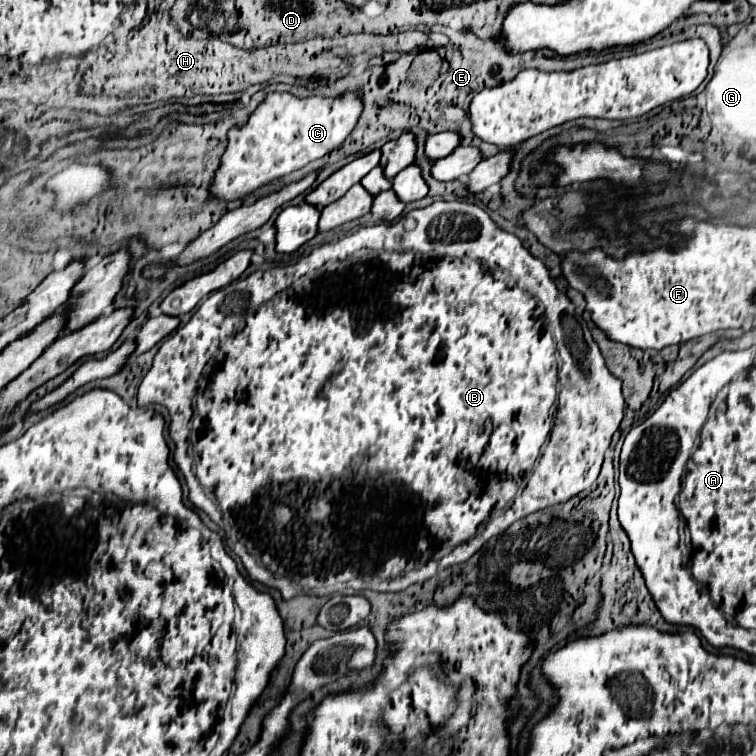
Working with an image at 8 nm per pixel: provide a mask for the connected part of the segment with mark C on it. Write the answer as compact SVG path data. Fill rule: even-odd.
M360 89L346 91L338 97L296 97L286 91L268 93L248 115L244 125L234 125L228 131L228 145L208 185L210 199L224 203L244 199L274 179L302 169L310 161L322 159L344 143L356 127L362 111L364 103Z

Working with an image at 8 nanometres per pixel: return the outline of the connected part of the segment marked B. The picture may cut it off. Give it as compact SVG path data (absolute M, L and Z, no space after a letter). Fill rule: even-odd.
M436 201L436 203L432 203L432 205L424 207L424 209L408 211L396 223L378 223L378 225L362 227L360 231L356 231L356 233L346 237L346 247L342 247L342 239L340 239L338 243L328 243L328 245L322 245L322 247L314 249L310 255L302 257L300 261L293 265L278 264L268 270L257 270L254 273L250 273L246 279L234 281L234 283L214 291L212 295L208 295L208 299L198 307L198 311L192 315L192 319L184 327L176 329L174 335L170 335L170 337L166 337L162 341L162 345L160 345L156 357L154 357L152 369L144 375L144 379L140 383L140 389L138 389L138 405L148 405L148 403L166 405L168 411L170 411L170 417L172 417L170 435L172 435L172 441L176 443L174 461L180 467L180 471L184 473L184 479L186 479L186 485L188 485L188 491L190 491L188 499L196 507L204 509L208 513L208 517L212 521L216 521L218 527L224 529L226 539L228 539L228 547L242 559L248 575L252 579L258 579L260 583L264 583L268 587L276 587L282 593L284 599L292 599L296 595L336 595L336 593L362 591L362 589L404 591L414 583L424 583L424 581L432 579L434 575L438 575L446 567L452 567L456 563L464 563L488 539L492 539L494 535L500 535L502 531L506 531L514 521L518 521L518 519L522 519L522 517L526 517L526 515L530 515L534 511L540 511L544 507L550 507L550 505L556 505L556 503L564 503L570 497L578 495L580 491L588 489L596 481L596 477L600 473L600 467L602 467L602 461L604 461L604 451L608 449L608 445L612 441L612 435L616 433L616 429L618 429L618 425L620 425L620 421L624 417L622 415L622 411L624 411L622 381L618 377L614 377L608 371L608 367L604 365L604 357L602 357L596 341L592 339L588 323L576 313L574 303L568 299L568 295L558 291L558 287L552 281L546 265L540 259L532 257L530 251L522 245L522 241L516 235L512 235L508 231L502 231L488 217L486 211L482 211L476 205L462 203L462 201L450 201L450 203L448 201ZM196 387L198 387L198 393L196 393L196 405L194 405L194 415L192 415L190 403L192 403ZM190 415L192 415L192 433L190 433L190 457L188 457L188 421L190 421ZM280 507L288 507L292 517L280 517ZM396 555L408 561L406 563L408 571L384 571L386 563Z

